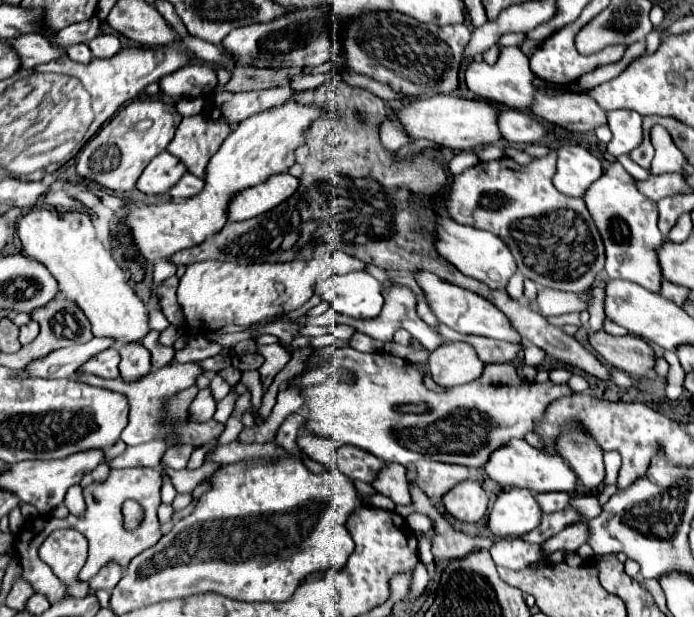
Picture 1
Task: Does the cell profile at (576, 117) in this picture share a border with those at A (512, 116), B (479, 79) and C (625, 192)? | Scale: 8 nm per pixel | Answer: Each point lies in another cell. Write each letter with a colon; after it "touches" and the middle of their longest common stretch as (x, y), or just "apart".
A: touches (535, 115)
B: touches (532, 103)
C: apart

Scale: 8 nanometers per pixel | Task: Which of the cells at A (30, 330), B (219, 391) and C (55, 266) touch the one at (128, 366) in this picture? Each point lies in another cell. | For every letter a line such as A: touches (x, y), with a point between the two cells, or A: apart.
A: apart
B: apart
C: touches (129, 342)

